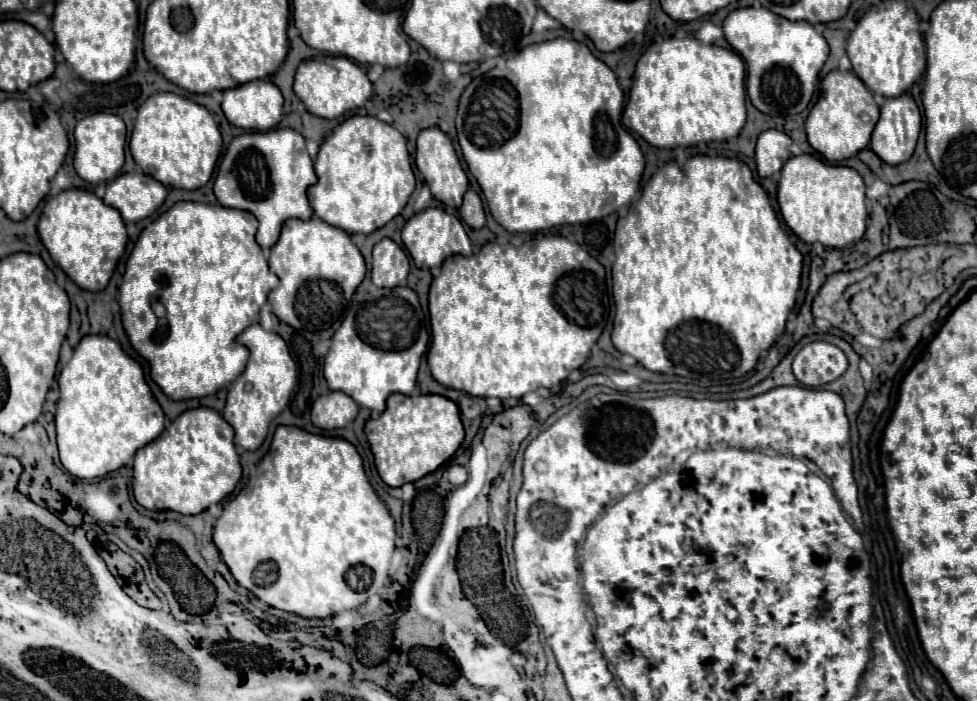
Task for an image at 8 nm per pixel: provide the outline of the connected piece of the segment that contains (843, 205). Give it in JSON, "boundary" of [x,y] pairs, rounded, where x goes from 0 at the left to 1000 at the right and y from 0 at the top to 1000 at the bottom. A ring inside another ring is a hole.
{"boundary":[[[828,220],[810,223],[799,243],[795,288],[803,320],[824,348],[838,345],[842,351],[863,354],[879,342],[885,331],[885,262],[873,240],[851,237]]]}

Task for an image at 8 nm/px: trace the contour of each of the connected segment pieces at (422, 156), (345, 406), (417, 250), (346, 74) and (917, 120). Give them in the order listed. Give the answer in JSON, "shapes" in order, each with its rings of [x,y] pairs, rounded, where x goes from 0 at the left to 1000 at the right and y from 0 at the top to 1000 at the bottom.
{"shapes":[[[[449,183],[431,185],[431,191],[427,197],[425,237],[431,245],[431,251],[435,254],[443,282],[447,282],[449,288],[453,288],[455,294],[462,294],[462,297],[472,294],[474,277],[478,274],[478,265],[480,265],[480,257],[478,257],[478,248],[472,240],[472,231],[470,231],[468,220],[466,220],[466,211],[464,211],[464,205],[462,205],[462,200],[460,200],[460,194],[455,188],[451,188]]],[[[337,559],[327,565],[318,579],[318,602],[329,613],[343,613],[351,611],[363,599],[367,582],[351,559]]],[[[437,297],[437,300],[425,305],[423,311],[419,311],[417,320],[412,322],[410,342],[412,342],[415,354],[419,357],[427,382],[451,379],[453,371],[458,365],[464,365],[464,362],[482,365],[482,342],[478,340],[474,320],[466,308],[458,305],[451,297]]],[[[329,80],[306,91],[300,117],[300,131],[318,163],[341,171],[361,154],[369,154],[378,143],[382,123],[376,106],[361,86],[353,80]]],[[[924,134],[924,137],[918,137],[918,140],[908,140],[906,148],[902,151],[902,168],[900,168],[900,174],[898,174],[898,180],[892,191],[889,211],[904,231],[918,237],[918,234],[932,225],[937,205],[939,205],[939,197],[941,197],[941,188],[943,188],[943,160],[941,160],[937,143],[930,134]]]]}

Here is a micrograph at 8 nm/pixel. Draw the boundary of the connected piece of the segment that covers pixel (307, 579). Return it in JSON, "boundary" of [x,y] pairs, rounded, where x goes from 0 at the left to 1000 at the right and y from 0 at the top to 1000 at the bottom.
{"boundary":[[[286,608],[281,613],[279,645],[275,645],[265,659],[263,676],[255,685],[255,690],[238,713],[234,713],[230,719],[228,733],[224,736],[224,742],[220,748],[220,759],[218,759],[220,779],[224,782],[224,787],[228,793],[228,802],[234,807],[234,813],[236,813],[236,819],[243,827],[245,836],[249,836],[255,845],[259,845],[267,859],[271,859],[271,862],[275,862],[279,867],[286,867],[286,870],[294,870],[294,873],[306,876],[310,882],[337,882],[337,879],[343,879],[347,873],[351,873],[351,870],[361,870],[361,867],[369,864],[386,839],[390,839],[394,833],[396,816],[398,816],[398,805],[400,805],[400,793],[402,793],[402,785],[404,785],[404,767],[406,767],[404,745],[402,745],[398,728],[394,725],[394,719],[386,710],[384,699],[380,696],[380,690],[378,690],[378,685],[374,679],[374,670],[372,670],[369,650],[365,648],[363,636],[357,633],[355,628],[351,628],[351,625],[324,622],[324,619],[316,619],[316,616],[312,616],[308,611],[302,611],[302,608]]]}

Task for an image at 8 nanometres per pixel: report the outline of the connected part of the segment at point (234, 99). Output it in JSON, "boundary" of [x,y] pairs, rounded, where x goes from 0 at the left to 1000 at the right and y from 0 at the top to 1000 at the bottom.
{"boundary":[[[259,114],[259,117],[247,120],[243,126],[230,128],[226,154],[228,154],[228,163],[232,165],[232,171],[236,177],[245,180],[245,183],[251,183],[251,185],[277,185],[288,171],[290,137],[277,114]]]}

